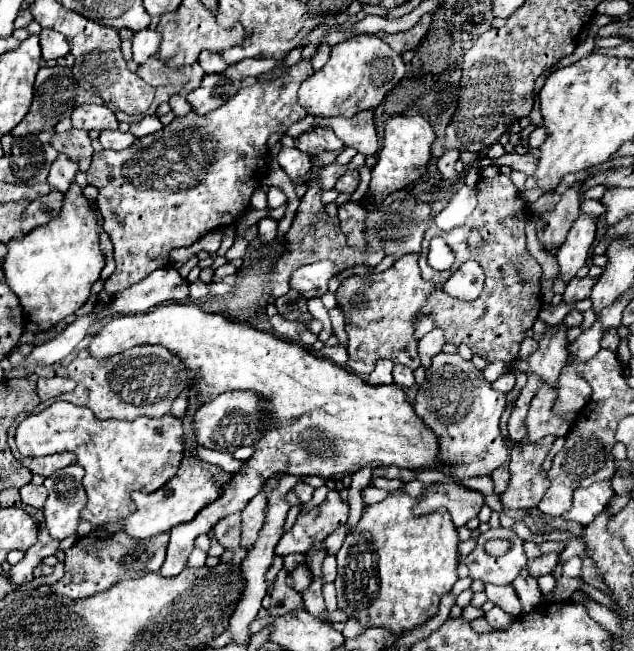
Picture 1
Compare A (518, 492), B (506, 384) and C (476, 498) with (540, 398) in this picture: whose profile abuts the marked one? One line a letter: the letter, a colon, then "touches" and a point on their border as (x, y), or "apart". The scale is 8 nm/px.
A: touches (538, 440)
B: apart
C: apart

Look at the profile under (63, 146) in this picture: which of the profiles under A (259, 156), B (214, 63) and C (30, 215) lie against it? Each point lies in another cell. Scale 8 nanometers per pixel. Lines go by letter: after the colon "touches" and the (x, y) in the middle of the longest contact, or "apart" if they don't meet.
A: touches (90, 162)
B: apart
C: apart

